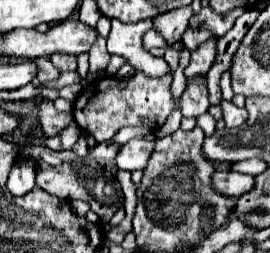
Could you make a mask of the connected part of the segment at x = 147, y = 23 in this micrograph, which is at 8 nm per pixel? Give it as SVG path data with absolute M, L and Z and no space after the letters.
M117 19L111 21L111 33L107 37L107 51L111 55L121 55L127 59L129 65L133 65L137 71L143 71L151 77L161 77L169 73L169 67L163 59L153 57L147 53L141 45L141 37L151 29L153 21L145 19L141 23L121 23Z

